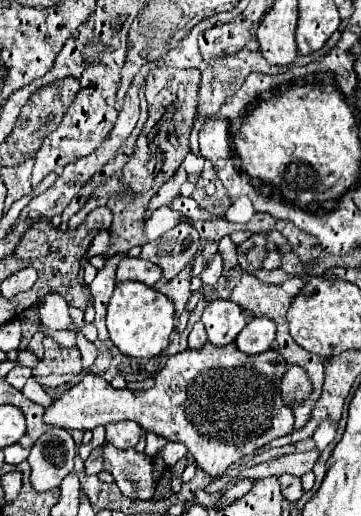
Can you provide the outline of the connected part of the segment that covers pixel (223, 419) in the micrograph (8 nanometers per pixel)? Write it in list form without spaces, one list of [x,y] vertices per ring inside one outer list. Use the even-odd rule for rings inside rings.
[[[206,342],[198,350],[170,356],[166,366],[156,374],[154,388],[148,392],[116,390],[104,378],[86,374],[44,412],[44,420],[46,424],[78,430],[134,420],[146,432],[156,432],[170,442],[184,444],[200,470],[212,478],[220,478],[242,456],[254,454],[274,438],[292,432],[294,416],[280,400],[278,376],[282,370],[278,366],[286,366],[278,350],[244,354],[236,342],[220,348]]]

